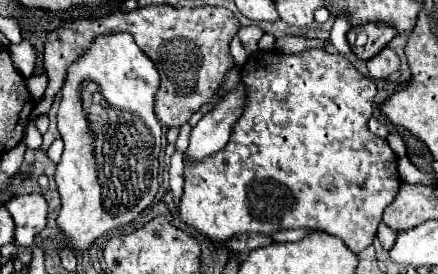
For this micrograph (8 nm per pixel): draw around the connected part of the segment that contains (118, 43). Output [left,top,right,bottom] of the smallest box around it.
[55,33,161,251]

